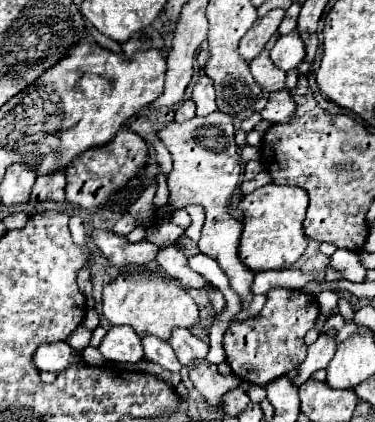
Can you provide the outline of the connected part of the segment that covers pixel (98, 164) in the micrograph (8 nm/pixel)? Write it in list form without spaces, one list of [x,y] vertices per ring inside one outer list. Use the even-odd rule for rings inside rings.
[[[122,128],[106,146],[102,148],[90,148],[82,152],[70,166],[66,166],[66,176],[68,176],[68,186],[66,186],[66,200],[94,212],[98,210],[108,198],[112,198],[120,188],[126,186],[146,164],[148,158],[148,146],[146,142],[132,130]]]

